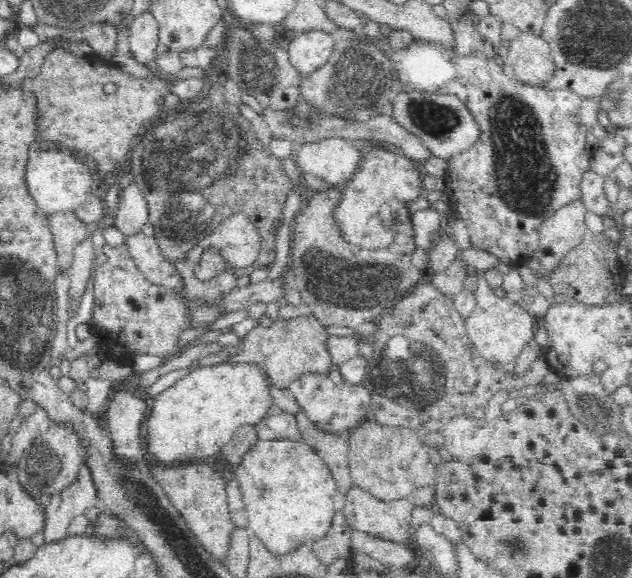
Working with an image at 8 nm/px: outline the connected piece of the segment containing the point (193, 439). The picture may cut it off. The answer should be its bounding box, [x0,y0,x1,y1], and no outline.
[144,362,275,466]

